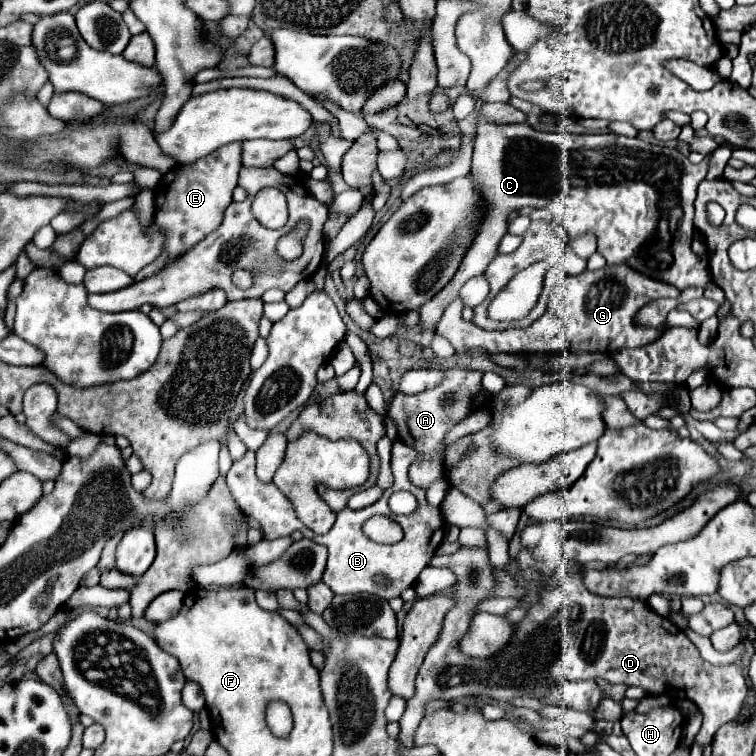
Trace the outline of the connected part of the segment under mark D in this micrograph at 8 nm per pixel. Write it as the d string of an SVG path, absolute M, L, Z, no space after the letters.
M462 546L458 552L448 554L448 556L432 556L430 566L448 566L454 570L458 578L458 602L456 606L448 612L448 618L444 618L442 632L438 640L430 646L424 664L420 666L420 672L416 676L416 696L413 696L406 703L406 709L399 720L400 733L399 741L402 746L413 747L414 734L424 717L425 704L428 700L458 700L464 696L488 696L498 702L510 702L512 698L518 696L528 696L542 700L554 688L566 680L606 680L608 684L624 684L624 686L640 686L646 690L650 696L674 696L674 698L688 698L698 708L702 710L702 728L696 734L696 740L702 742L704 746L712 742L714 732L734 720L742 708L744 696L748 692L748 682L744 678L742 668L734 664L726 666L712 666L710 662L702 660L698 648L690 642L690 638L670 620L660 614L656 614L646 602L634 602L630 598L604 598L588 592L584 588L581 579L577 576L578 564L572 561L573 571L567 572L568 582L560 584L548 592L542 592L540 600L530 606L530 612L514 626L514 634L510 638L510 644L502 648L502 652L496 652L494 656L486 660L476 660L476 658L466 658L464 652L460 650L458 642L468 630L470 614L472 610L490 596L490 590L494 588L494 568L488 562L488 550L474 550L468 546Z

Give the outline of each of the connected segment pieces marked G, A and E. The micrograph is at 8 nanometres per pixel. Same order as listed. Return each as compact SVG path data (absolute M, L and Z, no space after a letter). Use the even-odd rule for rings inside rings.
M612 264L604 266L596 272L582 272L578 276L566 276L564 282L554 290L548 300L546 312L540 320L532 322L528 328L516 330L482 330L472 322L462 320L462 300L456 298L438 322L438 332L450 340L450 344L458 350L484 348L488 352L504 352L504 354L562 354L576 350L600 350L614 352L620 348L636 348L644 346L660 336L654 328L634 328L634 314L648 302L658 298L676 298L680 292L672 284L662 284L654 278L642 276L634 272L628 264Z
M452 368L444 370L444 380L430 390L424 390L420 394L408 396L408 394L396 394L390 408L388 416L396 422L398 428L398 440L404 444L412 446L418 452L418 460L410 466L408 476L412 484L428 490L436 480L444 476L444 458L432 458L434 454L444 452L444 438L446 434L460 424L464 418L468 418L476 406L482 406L482 372L476 370L462 370L462 368Z
M242 142L226 144L218 152L210 152L194 164L178 164L174 172L170 170L158 182L156 194L156 214L154 220L166 232L168 258L180 256L198 244L206 234L214 232L220 222L226 206L232 202L232 190L238 184L238 172L242 168Z

